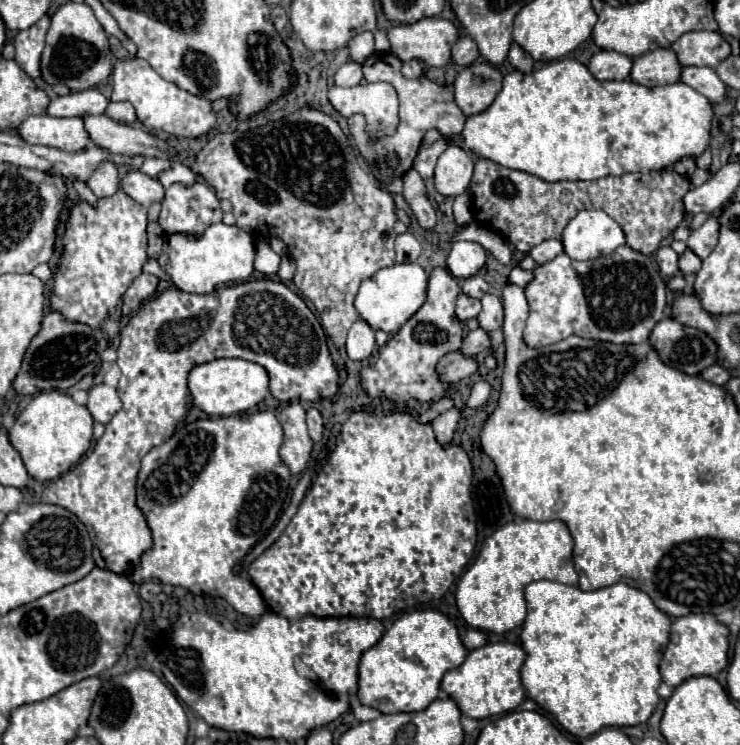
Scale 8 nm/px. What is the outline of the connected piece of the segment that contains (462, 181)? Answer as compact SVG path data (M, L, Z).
M450 144L436 164L434 186L442 196L460 196L472 180L474 162L466 150Z

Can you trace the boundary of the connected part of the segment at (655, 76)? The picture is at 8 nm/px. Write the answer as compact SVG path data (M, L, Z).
M656 48L632 60L630 80L642 86L660 86L680 80L680 64L670 48Z

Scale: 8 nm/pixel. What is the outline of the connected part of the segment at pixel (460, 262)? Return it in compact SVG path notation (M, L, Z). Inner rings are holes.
M454 242L452 250L448 254L446 266L452 276L456 278L468 278L478 274L486 266L488 254L478 242Z

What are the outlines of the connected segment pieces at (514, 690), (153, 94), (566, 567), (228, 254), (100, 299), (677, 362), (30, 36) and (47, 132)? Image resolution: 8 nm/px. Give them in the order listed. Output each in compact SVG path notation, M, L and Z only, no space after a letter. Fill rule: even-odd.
M510 642L484 644L482 648L468 652L462 666L446 672L440 688L454 698L462 716L482 720L502 712L510 712L516 706L520 706L526 698L524 686L520 680L520 666L524 664L524 658L526 658L524 650L516 644L510 644Z
M116 60L112 72L112 100L126 100L134 106L138 120L146 130L164 130L172 136L198 138L210 132L216 124L216 114L210 110L210 102L200 96L192 96L186 90L180 90L176 84L164 80L152 70L146 60Z
M518 520L496 530L482 544L474 564L462 574L456 586L456 606L462 618L476 630L504 634L522 626L526 618L524 588L534 580L554 580L568 586L578 584L572 564L574 540L560 520L534 522Z
M224 222L208 226L202 234L166 234L162 254L158 256L160 268L170 276L172 284L182 292L208 294L222 284L246 280L254 266L254 236L238 226L226 226Z
M116 192L108 198L98 198L98 204L92 206L86 200L74 202L68 214L68 224L62 236L64 252L60 256L60 264L54 272L52 292L50 292L50 308L58 314L62 314L68 322L80 322L90 328L102 328L104 320L116 312L116 306L120 304L124 292L128 286L140 276L144 264L148 262L146 254L146 224L148 224L148 212L144 206L136 204L132 198L128 198L124 192Z
M664 318L654 326L650 332L650 344L666 366L690 376L716 364L714 340L700 330L678 324L672 318Z
M42 16L34 26L20 30L18 36L14 38L14 46L16 46L16 62L20 64L20 68L30 76L30 78L38 78L38 64L40 64L40 54L44 50L44 38L46 32L50 28L50 16Z
M46 114L30 116L20 124L18 134L28 144L50 146L64 152L80 152L92 142L80 116L76 118L52 118Z

